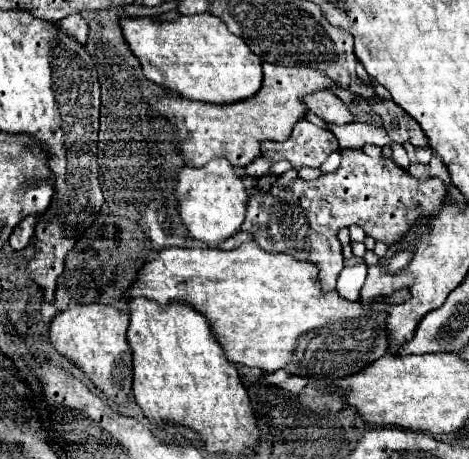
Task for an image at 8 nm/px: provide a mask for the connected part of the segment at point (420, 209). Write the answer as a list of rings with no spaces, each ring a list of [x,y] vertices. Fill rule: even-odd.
[[[350,148],[340,150],[340,152],[342,152],[342,166],[330,174],[322,174],[314,182],[296,178],[290,186],[274,184],[270,188],[270,192],[252,194],[248,200],[246,220],[242,224],[242,230],[252,232],[254,240],[258,242],[260,248],[264,248],[268,252],[284,252],[298,260],[310,260],[310,262],[318,264],[320,266],[318,278],[320,278],[320,284],[324,290],[336,288],[336,278],[342,270],[342,246],[336,238],[340,228],[348,228],[348,226],[356,224],[356,226],[364,228],[366,236],[380,240],[384,244],[392,244],[410,228],[410,224],[418,216],[432,216],[438,210],[438,206],[442,204],[444,194],[446,194],[446,186],[440,178],[418,180],[390,158],[384,158],[384,156],[370,158],[362,150],[350,150]],[[324,202],[328,202],[328,224],[318,222],[318,212],[322,210]]]

